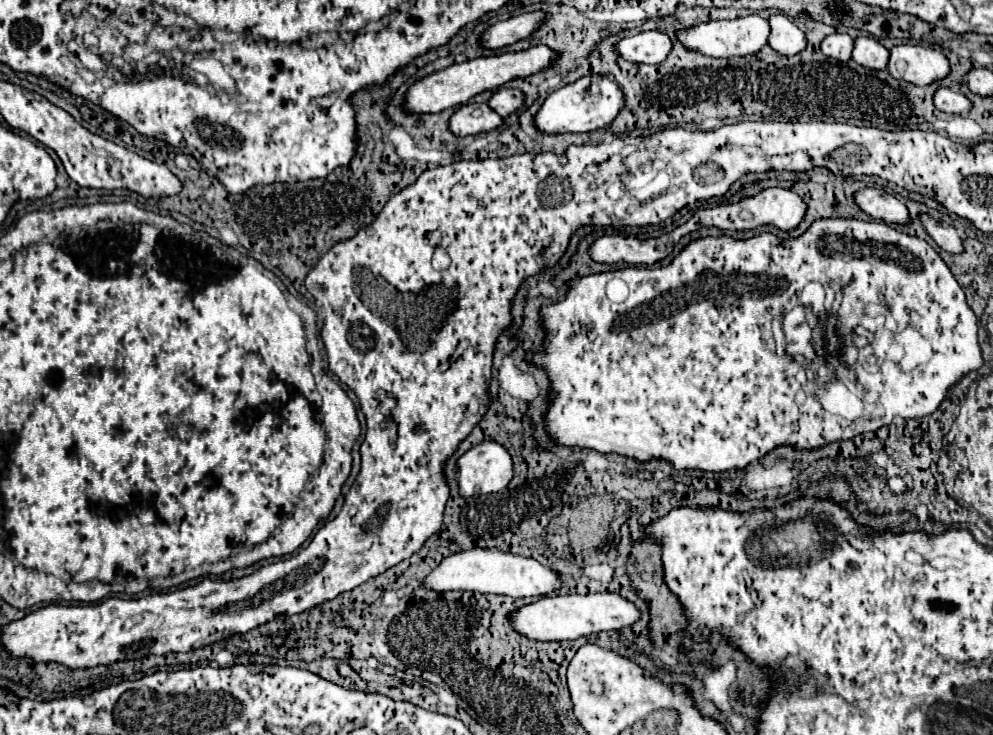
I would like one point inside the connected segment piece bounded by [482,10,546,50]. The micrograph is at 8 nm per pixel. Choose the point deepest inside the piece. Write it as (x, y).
(505, 33)

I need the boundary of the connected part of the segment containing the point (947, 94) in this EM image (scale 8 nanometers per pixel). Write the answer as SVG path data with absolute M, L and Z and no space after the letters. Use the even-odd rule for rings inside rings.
M940 88L934 96L934 104L938 110L950 114L968 114L972 108L972 102L962 92L954 92L950 88Z

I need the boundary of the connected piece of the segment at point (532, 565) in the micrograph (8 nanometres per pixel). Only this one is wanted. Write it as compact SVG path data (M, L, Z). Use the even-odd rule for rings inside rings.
M472 548L442 560L440 566L430 576L424 578L424 584L436 592L472 590L482 594L504 594L520 598L520 596L546 596L552 590L560 588L560 578L554 570L542 566L534 558L506 554L496 548Z

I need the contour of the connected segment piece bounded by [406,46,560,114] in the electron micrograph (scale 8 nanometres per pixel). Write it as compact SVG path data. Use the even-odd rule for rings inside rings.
M532 46L532 48L520 50L520 52L504 52L504 54L496 54L496 56L482 56L476 60L468 60L464 64L454 64L450 68L434 72L432 76L426 76L424 80L416 82L408 90L406 110L422 114L422 112L442 112L446 108L466 104L476 94L500 88L514 78L528 78L532 74L538 74L538 72L550 68L558 58L560 58L560 54L548 46Z

